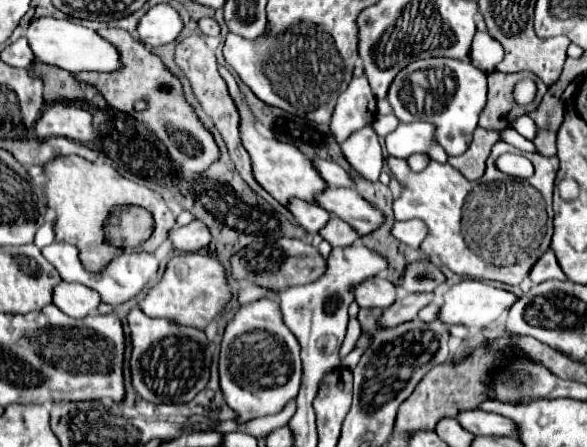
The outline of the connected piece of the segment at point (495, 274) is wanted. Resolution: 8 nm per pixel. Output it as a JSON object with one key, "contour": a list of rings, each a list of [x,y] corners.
{"contour":[[[497,142],[487,158],[487,168],[485,174],[479,180],[467,180],[457,168],[451,164],[439,164],[439,162],[429,162],[423,172],[413,172],[407,166],[407,160],[401,158],[387,158],[387,166],[391,176],[399,180],[401,186],[401,196],[393,202],[393,212],[395,220],[405,220],[405,218],[419,218],[427,224],[429,232],[427,238],[421,242],[421,250],[431,258],[431,262],[439,266],[447,266],[451,272],[461,274],[461,276],[471,276],[471,278],[483,278],[483,280],[493,280],[509,286],[519,286],[531,272],[533,264],[549,250],[551,246],[551,236],[553,236],[553,208],[551,208],[551,198],[553,198],[553,180],[559,168],[557,156],[545,158],[541,154],[523,154],[525,158],[531,160],[535,166],[535,174],[531,178],[511,178],[495,168],[495,160],[499,154],[505,152],[517,152],[513,146],[505,142]]]}

